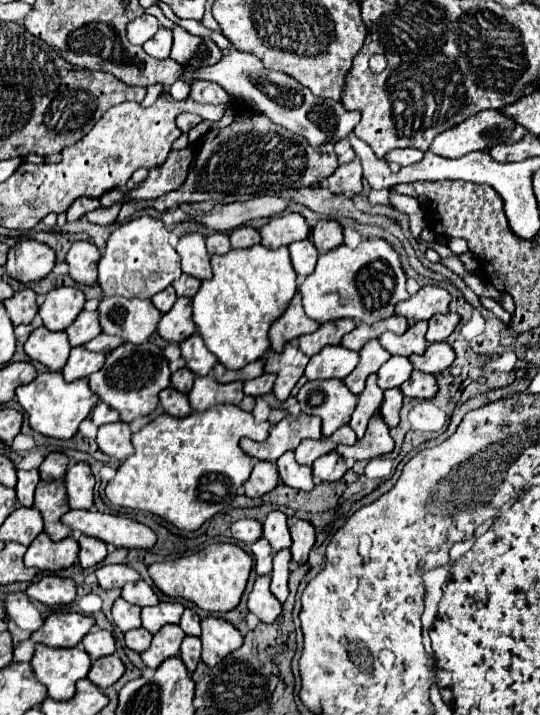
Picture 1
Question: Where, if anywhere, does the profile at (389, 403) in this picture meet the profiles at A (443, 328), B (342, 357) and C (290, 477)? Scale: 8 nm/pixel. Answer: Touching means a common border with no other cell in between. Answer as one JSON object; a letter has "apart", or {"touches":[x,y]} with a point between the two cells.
{"A":"apart","B":"apart","C":"apart"}

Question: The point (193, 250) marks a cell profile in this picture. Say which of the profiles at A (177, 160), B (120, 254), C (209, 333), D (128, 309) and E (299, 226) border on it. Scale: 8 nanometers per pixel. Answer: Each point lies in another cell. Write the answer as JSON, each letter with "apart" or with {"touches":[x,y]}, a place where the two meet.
{"A":"apart","B":{"touches":[179,259]},"C":{"touches":[211,269]},"D":"apart","E":"apart"}

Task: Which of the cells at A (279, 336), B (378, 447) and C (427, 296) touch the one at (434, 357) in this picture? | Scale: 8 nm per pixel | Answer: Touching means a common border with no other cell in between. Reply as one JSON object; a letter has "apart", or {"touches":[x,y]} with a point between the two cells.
{"A":"apart","B":"apart","C":"apart"}

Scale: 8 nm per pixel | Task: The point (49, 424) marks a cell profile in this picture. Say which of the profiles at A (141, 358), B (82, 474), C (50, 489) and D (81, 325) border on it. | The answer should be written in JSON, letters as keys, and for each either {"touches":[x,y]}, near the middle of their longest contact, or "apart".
{"A":{"touches":[92,390]},"B":"apart","C":"apart","D":"apart"}

